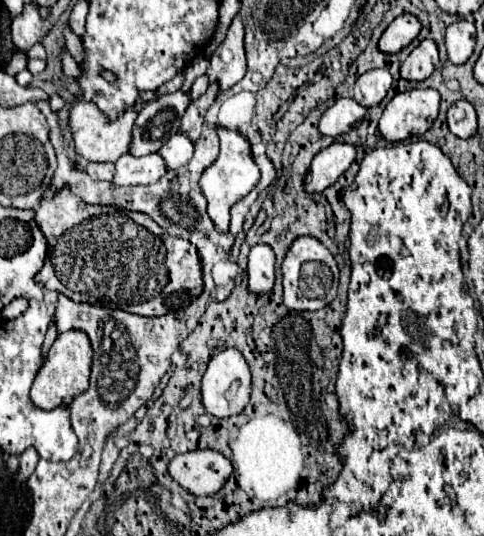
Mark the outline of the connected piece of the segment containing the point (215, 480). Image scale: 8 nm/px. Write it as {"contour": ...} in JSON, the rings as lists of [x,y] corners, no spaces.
{"contour":[[[213,449],[175,455],[169,463],[169,475],[173,481],[197,497],[217,493],[232,473],[231,461]]]}

